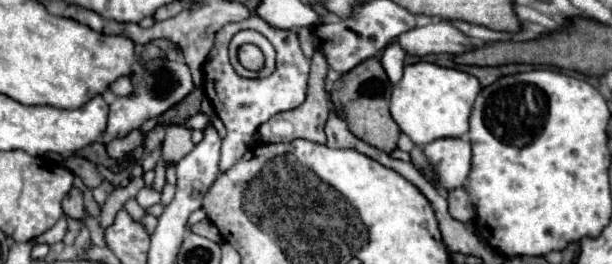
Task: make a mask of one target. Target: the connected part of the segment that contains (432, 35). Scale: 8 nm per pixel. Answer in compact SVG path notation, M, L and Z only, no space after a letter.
M433 21L425 27L415 27L397 39L405 53L411 55L429 55L429 53L453 53L461 55L463 51L475 49L471 37L459 31L451 21Z

